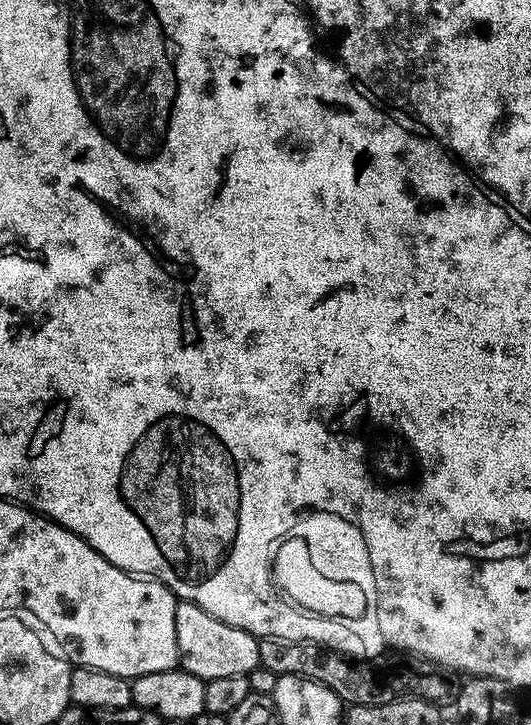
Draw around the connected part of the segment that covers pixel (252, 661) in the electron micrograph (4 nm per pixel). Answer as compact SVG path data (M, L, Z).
M180 600L174 610L174 634L178 642L178 664L181 669L197 676L199 680L209 681L216 678L248 677L256 668L260 667L260 640L245 628L230 626L202 610L197 604L189 600Z

